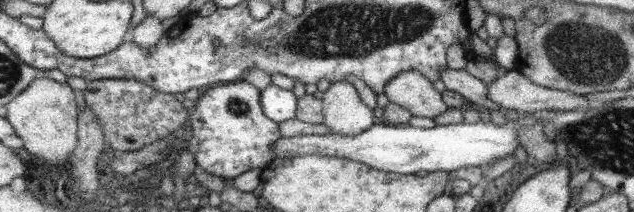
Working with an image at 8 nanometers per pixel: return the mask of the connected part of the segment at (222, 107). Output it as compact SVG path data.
M242 79L223 83L207 90L197 100L194 111L190 111L188 121L192 128L192 136L186 141L186 150L193 153L193 161L206 173L221 178L234 178L249 169L263 169L273 157L272 145L281 138L277 123L263 115L259 88Z

